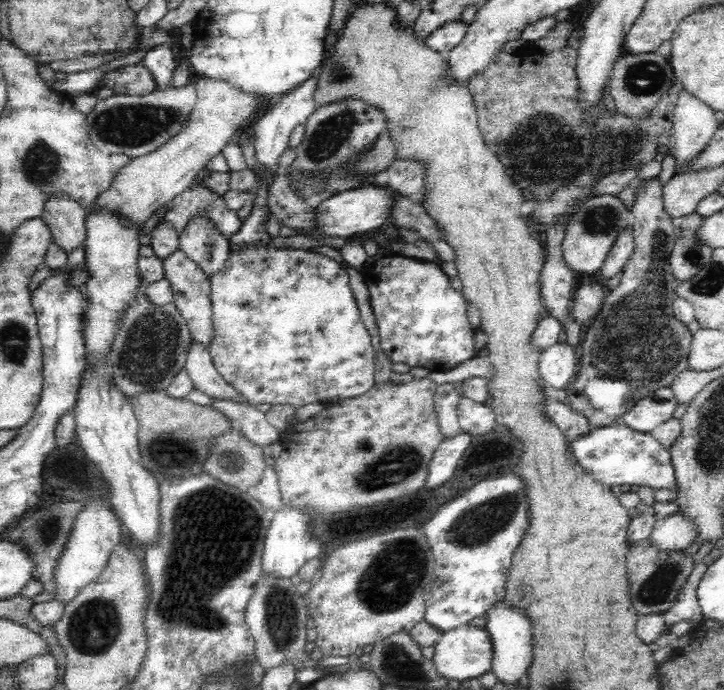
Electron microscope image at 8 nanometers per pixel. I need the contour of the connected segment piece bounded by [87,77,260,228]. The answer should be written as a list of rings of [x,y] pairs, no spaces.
[[[200,77],[195,79],[195,84],[197,101],[182,130],[154,152],[127,161],[115,172],[112,184],[91,202],[87,210],[91,208],[95,212],[113,212],[127,224],[141,228],[142,223],[160,206],[173,202],[190,188],[198,172],[202,172],[210,160],[233,140],[237,132],[243,129],[244,121],[260,106],[260,99],[236,91],[224,81]]]

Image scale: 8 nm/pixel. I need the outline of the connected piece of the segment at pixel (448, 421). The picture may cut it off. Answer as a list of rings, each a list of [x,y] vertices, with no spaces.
[[[451,384],[437,385],[434,398],[435,413],[437,414],[437,423],[440,426],[443,440],[446,440],[447,437],[455,436],[456,433],[463,432],[458,420],[460,399]]]

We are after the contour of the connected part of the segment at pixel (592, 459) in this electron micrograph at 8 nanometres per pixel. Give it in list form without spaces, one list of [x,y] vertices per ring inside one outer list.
[[[624,422],[598,427],[588,434],[577,436],[568,447],[576,457],[577,464],[586,473],[606,486],[622,486],[622,484],[638,484],[651,486],[654,490],[668,488],[678,490],[676,476],[668,449],[664,448],[651,433],[631,430]]]

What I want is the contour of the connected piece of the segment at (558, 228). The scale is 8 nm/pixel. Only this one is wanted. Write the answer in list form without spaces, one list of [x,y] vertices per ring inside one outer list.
[[[556,222],[556,224],[550,224],[548,230],[546,230],[546,257],[542,263],[540,269],[539,279],[537,280],[540,293],[540,304],[542,305],[542,313],[546,312],[548,316],[555,318],[559,323],[564,334],[568,337],[568,343],[572,348],[576,348],[576,344],[580,342],[580,336],[582,335],[582,328],[576,324],[574,315],[570,312],[568,304],[572,300],[572,292],[574,292],[575,286],[578,285],[576,278],[576,272],[573,271],[568,263],[564,262],[562,254],[562,241],[564,236],[563,224]]]

